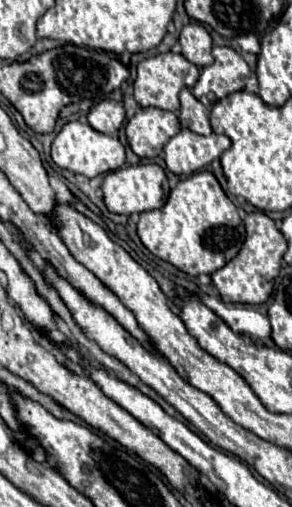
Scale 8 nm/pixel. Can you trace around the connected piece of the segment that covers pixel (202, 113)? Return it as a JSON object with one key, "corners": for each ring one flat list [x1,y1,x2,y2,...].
{"corners":[[183,89,179,99,181,99,181,109,179,109,181,127,191,129,199,135,211,135,213,129,209,125,209,107,197,101,189,89]]}

